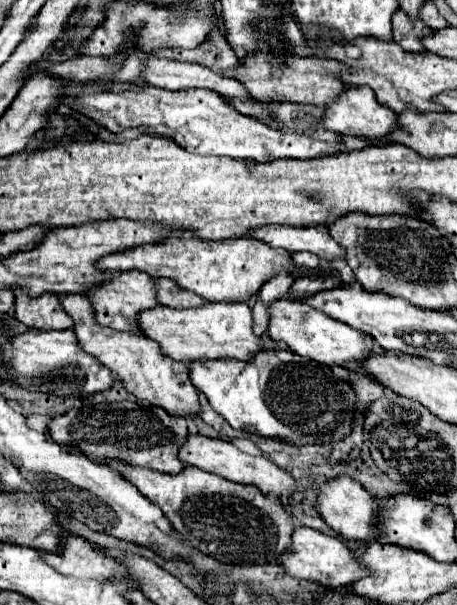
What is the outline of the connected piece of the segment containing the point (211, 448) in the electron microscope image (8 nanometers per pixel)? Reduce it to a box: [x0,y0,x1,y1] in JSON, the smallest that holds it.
[178,435,296,501]

